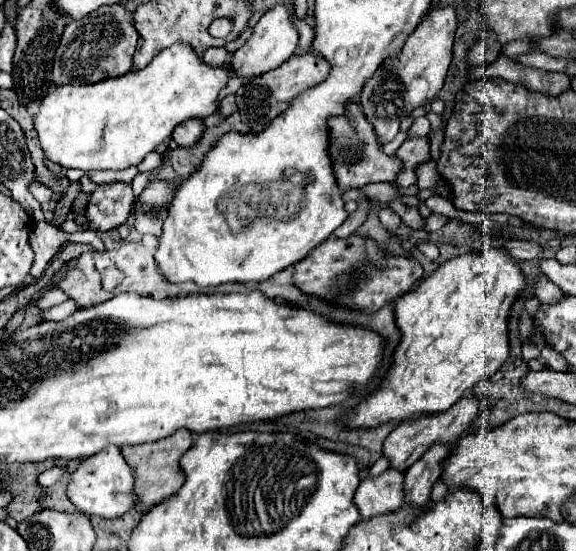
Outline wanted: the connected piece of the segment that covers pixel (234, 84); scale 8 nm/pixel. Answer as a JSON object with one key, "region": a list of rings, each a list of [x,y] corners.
{"region":[[[233,77],[229,79],[225,89],[221,90],[221,93],[219,94],[219,103],[217,103],[217,107],[219,108],[220,103],[222,99],[229,95],[229,94],[235,94],[239,87],[246,85],[251,79],[248,77],[238,78]]]}

